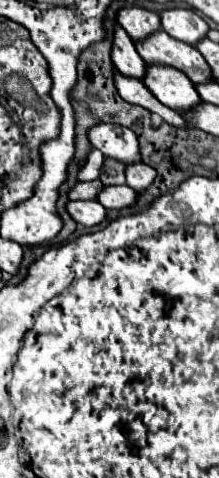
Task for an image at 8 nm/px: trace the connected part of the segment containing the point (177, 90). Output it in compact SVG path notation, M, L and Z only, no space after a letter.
M147 66L143 82L159 102L175 112L195 110L195 106L203 102L197 96L195 84L187 76L183 76L183 72L171 66Z

